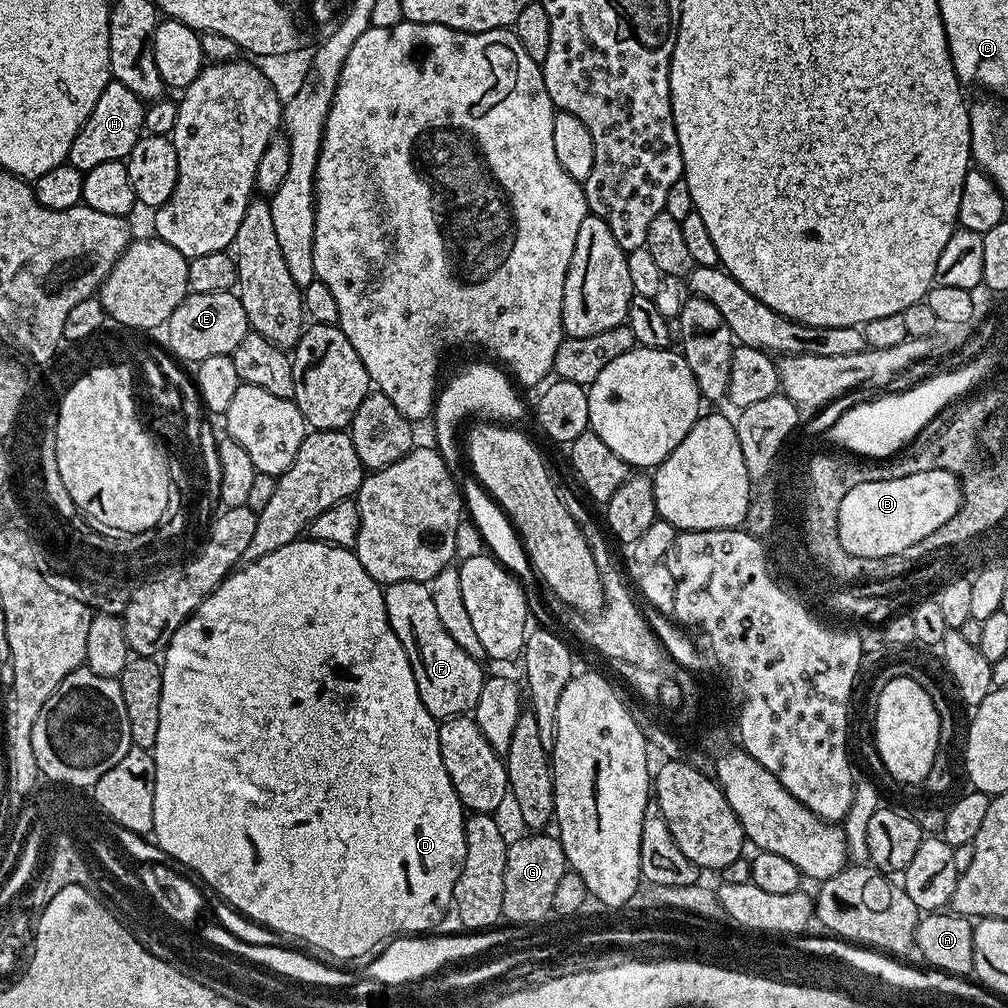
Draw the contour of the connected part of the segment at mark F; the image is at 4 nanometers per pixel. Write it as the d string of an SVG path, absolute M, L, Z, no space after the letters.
M413 580L394 582L384 588L384 601L386 618L394 634L398 634L398 642L402 642L406 658L410 658L414 682L418 682L418 694L422 694L426 710L437 718L471 713L478 702L478 694L482 694L486 671L477 657L466 654L466 650L462 650L462 646L450 638L438 618L428 584Z

